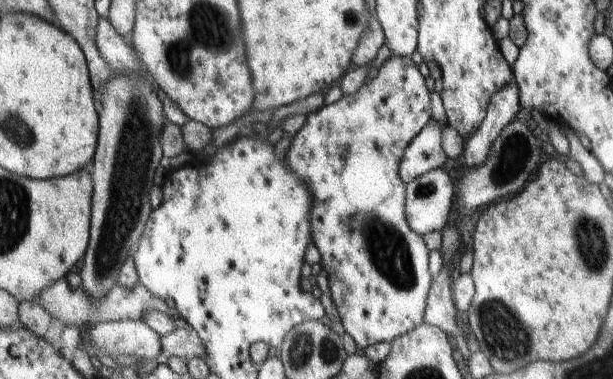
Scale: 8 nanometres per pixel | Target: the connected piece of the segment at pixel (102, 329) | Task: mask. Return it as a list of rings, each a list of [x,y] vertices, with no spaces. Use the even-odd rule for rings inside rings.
[[[144,321],[99,322],[81,334],[83,351],[95,362],[121,354],[148,360],[161,355],[161,336]]]

